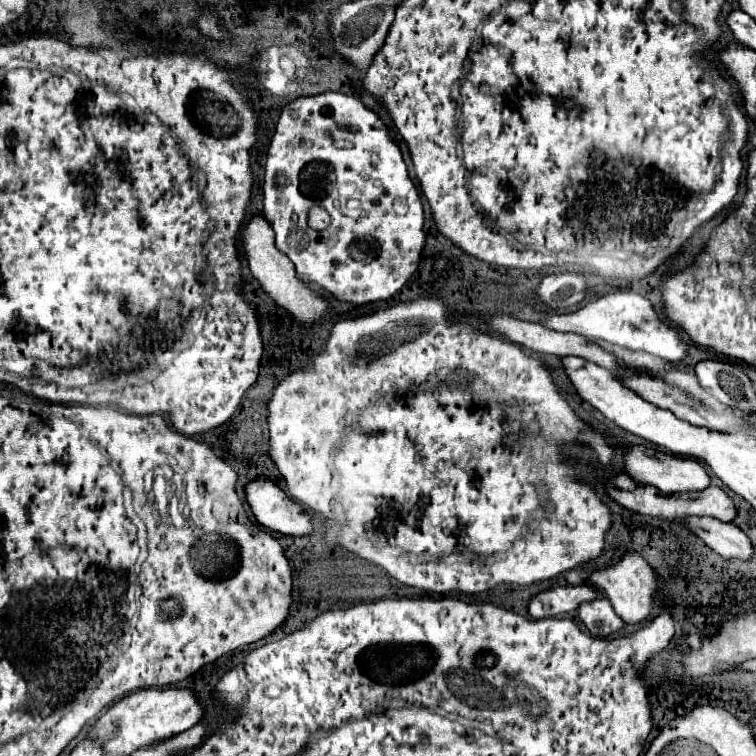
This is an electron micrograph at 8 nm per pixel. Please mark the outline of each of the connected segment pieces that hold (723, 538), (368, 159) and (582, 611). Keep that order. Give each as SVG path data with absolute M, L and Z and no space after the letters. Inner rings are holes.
M685 518L681 524L685 524L687 530L703 540L713 552L725 558L749 560L755 552L749 538L731 522L719 522L717 518Z
M327 92L327 94L319 94L319 96L315 94L311 98L295 98L295 102L289 102L283 108L283 112L279 116L279 122L277 122L277 130L275 130L275 134L271 138L271 144L269 144L269 150L267 150L263 194L265 194L263 214L275 230L275 246L291 258L291 262L295 264L297 274L299 274L301 280L319 284L325 292L333 294L333 298L337 298L337 300L345 300L345 302L353 302L353 304L369 304L369 302L375 302L375 300L387 300L395 292L399 292L403 288L403 284L411 278L411 274L417 270L417 262L421 258L421 248L425 246L423 212L421 212L423 204L421 204L419 190L415 188L413 180L407 174L407 166L401 158L399 146L387 134L387 126L381 122L381 118L373 110L369 110L355 96L347 96L347 94L339 94L339 92ZM313 204L323 206L331 214L331 226L321 230L321 232L315 232L307 224L307 212Z
M595 598L591 602L585 602L577 608L577 612L587 630L599 638L609 638L623 626L623 620L613 612L613 606L607 598Z

